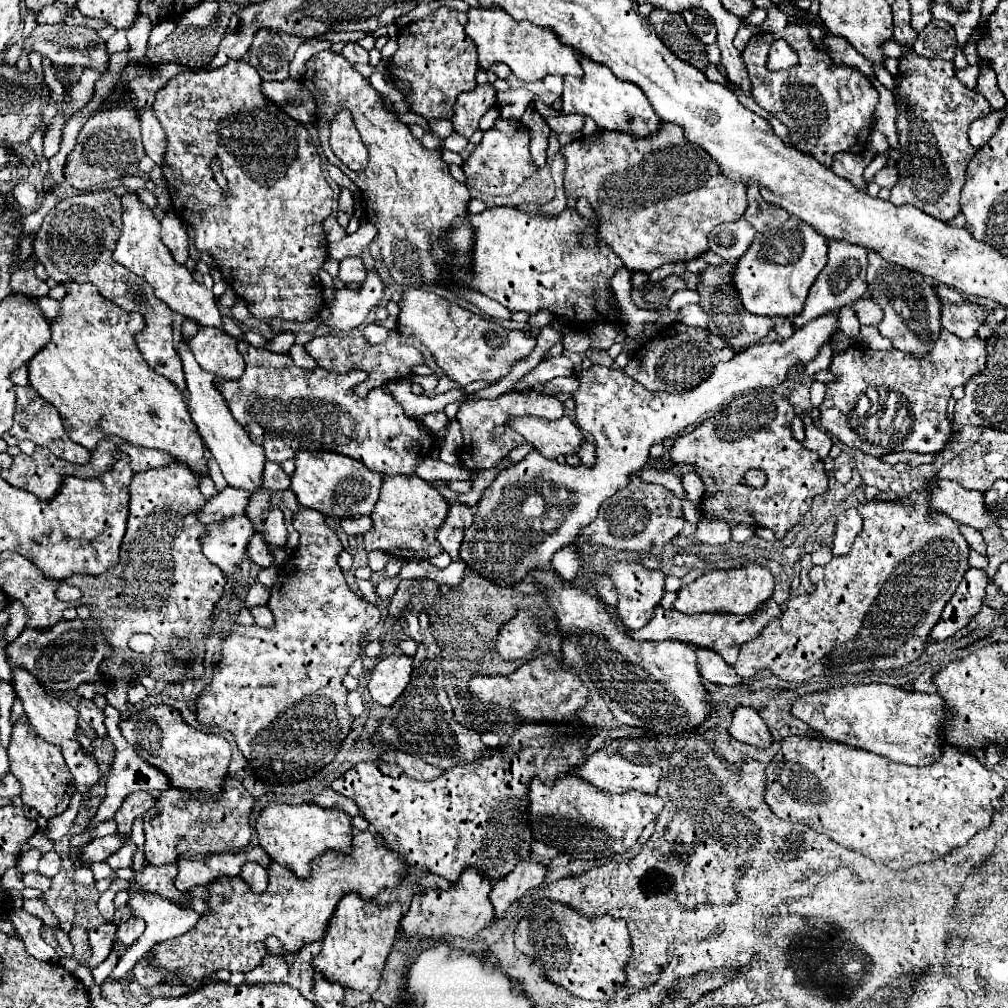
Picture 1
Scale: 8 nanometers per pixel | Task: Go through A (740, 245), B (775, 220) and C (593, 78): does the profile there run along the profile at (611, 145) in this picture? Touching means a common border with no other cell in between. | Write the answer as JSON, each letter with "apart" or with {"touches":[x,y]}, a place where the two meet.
{"A":{"touches":[716,226]},"B":{"touches":[745,201]},"C":{"touches":[630,135]}}

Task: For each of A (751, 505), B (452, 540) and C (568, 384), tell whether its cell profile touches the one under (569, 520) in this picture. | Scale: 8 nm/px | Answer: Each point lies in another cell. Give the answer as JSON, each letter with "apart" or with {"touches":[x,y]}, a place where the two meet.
{"A":{"touches":[755,389]},"B":{"touches":[462,538]},"C":{"touches":[577,383]}}

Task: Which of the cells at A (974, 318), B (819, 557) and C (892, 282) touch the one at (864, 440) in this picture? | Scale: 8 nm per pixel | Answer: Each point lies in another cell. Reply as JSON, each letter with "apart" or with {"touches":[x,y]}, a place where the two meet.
{"A":{"touches":[956,334]},"B":"apart","C":{"touches":[917,356]}}

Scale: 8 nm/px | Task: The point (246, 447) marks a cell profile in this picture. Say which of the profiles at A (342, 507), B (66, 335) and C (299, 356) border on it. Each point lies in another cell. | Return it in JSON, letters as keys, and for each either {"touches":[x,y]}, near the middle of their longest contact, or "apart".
{"A":"apart","B":{"touches":[193,422]},"C":"apart"}

